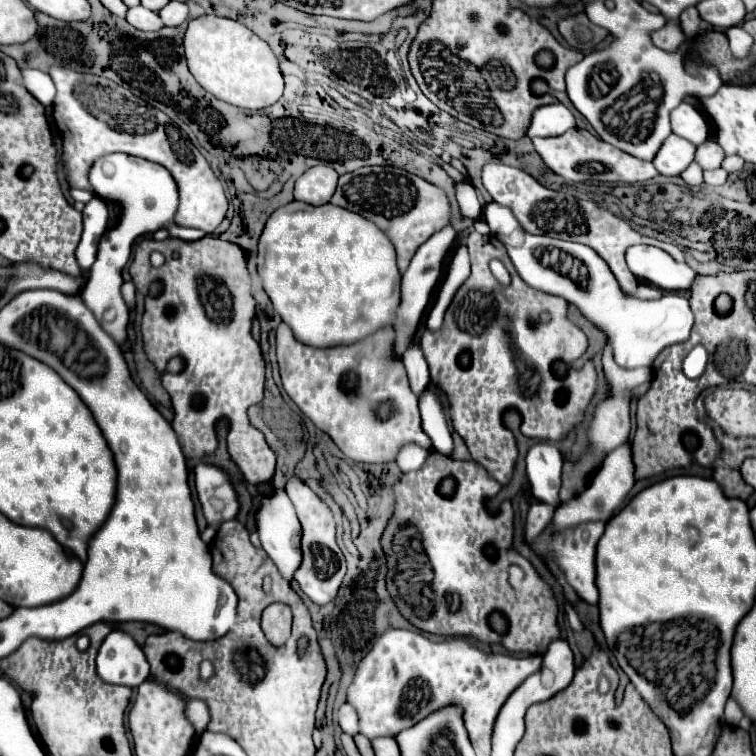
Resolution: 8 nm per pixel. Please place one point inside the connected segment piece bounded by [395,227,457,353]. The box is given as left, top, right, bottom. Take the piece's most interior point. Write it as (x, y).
(424, 270)

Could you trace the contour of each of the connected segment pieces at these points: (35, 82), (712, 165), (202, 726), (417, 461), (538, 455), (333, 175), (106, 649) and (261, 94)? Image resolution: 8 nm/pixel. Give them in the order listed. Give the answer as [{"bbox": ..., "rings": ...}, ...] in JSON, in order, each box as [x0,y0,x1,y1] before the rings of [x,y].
[{"bbox":[23,69,55,105],"rings":[[[23,69],[23,83],[39,103],[49,105],[49,101],[53,101],[55,85],[47,73],[37,69]]]},{"bbox":[695,139,725,169],"rings":[[[709,139],[705,143],[701,143],[697,147],[697,153],[695,153],[695,161],[703,167],[703,169],[717,169],[721,167],[725,159],[725,151],[719,143],[715,143],[715,139]]]},{"bbox":[183,699,209,735],"rings":[[[183,699],[185,701],[185,717],[189,719],[189,723],[195,727],[195,733],[201,735],[207,729],[209,723],[209,709],[203,701],[199,699]]]},{"bbox":[397,444,428,471],"rings":[[[408,444],[401,448],[397,455],[397,465],[401,467],[401,471],[417,471],[423,467],[423,463],[427,461],[428,453],[424,453],[421,447],[415,444]]]},{"bbox":[527,443,561,505],"rings":[[[535,443],[527,453],[527,477],[531,495],[537,501],[557,505],[557,487],[561,487],[561,453],[553,443]]]},{"bbox":[295,165,337,205],"rings":[[[329,165],[307,169],[295,183],[295,199],[309,205],[325,205],[337,187],[337,171]]]},{"bbox":[97,631,149,687],"rings":[[[111,631],[97,655],[97,673],[113,685],[139,687],[149,679],[149,663],[141,647],[123,631]]]},{"bbox":[183,15,283,109],"rings":[[[203,15],[189,21],[183,45],[189,71],[197,83],[217,99],[243,109],[265,109],[281,99],[283,75],[279,71],[279,61],[271,47],[243,23],[217,15]]]}]

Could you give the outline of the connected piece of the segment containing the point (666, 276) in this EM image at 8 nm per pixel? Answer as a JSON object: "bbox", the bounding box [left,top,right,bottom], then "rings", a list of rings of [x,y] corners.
{"bbox":[627,245,697,291],"rings":[[[651,245],[629,247],[627,265],[637,279],[643,279],[665,291],[687,291],[697,277],[687,263],[679,263],[663,249]]]}

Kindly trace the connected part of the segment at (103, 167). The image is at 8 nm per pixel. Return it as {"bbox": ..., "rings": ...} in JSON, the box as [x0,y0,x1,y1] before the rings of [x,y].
{"bbox":[81,153,207,345],"rings":[[[111,153],[105,155],[103,159],[93,161],[87,177],[91,189],[95,189],[99,197],[121,203],[123,211],[119,225],[115,229],[109,229],[101,237],[97,261],[89,271],[89,279],[81,291],[81,299],[87,305],[87,309],[91,309],[99,325],[121,345],[127,339],[127,323],[129,323],[129,309],[121,297],[121,285],[123,285],[121,269],[129,261],[129,251],[135,239],[147,233],[155,233],[159,229],[165,229],[169,231],[171,237],[183,241],[197,241],[207,233],[199,229],[187,229],[175,223],[175,213],[179,203],[177,183],[173,181],[173,175],[169,175],[169,171],[157,163],[139,157],[129,157],[125,153]]]}

